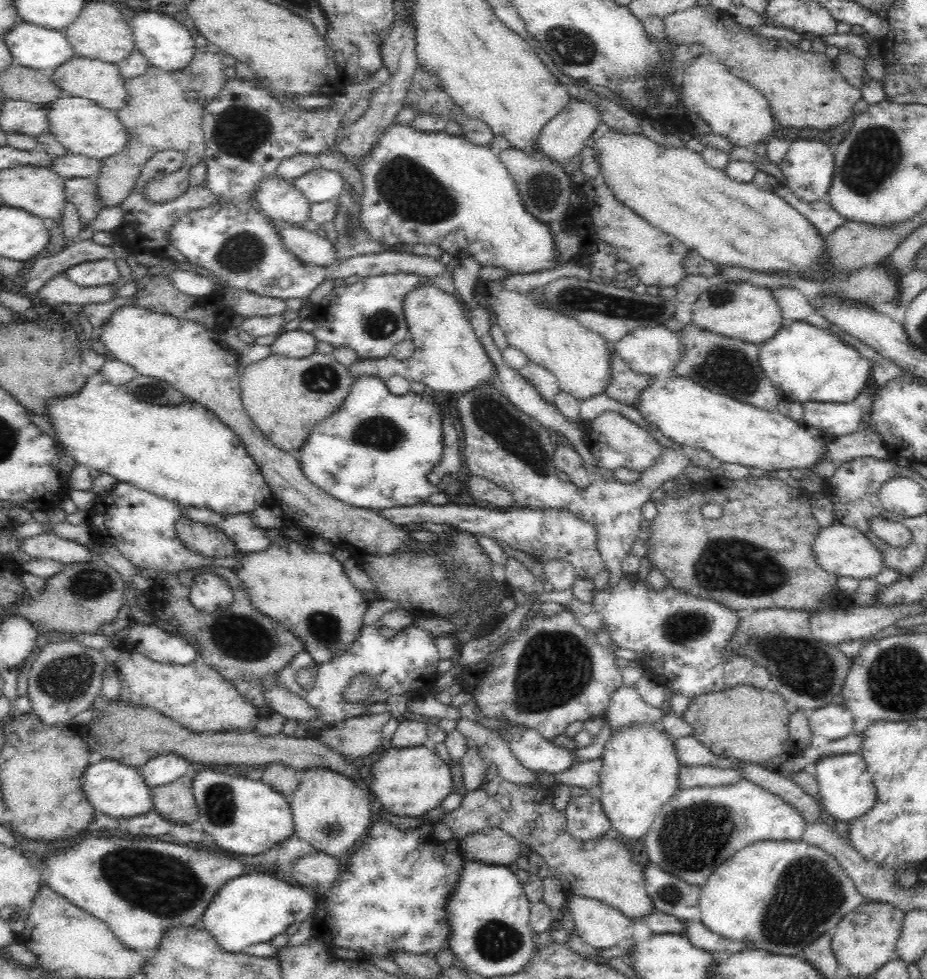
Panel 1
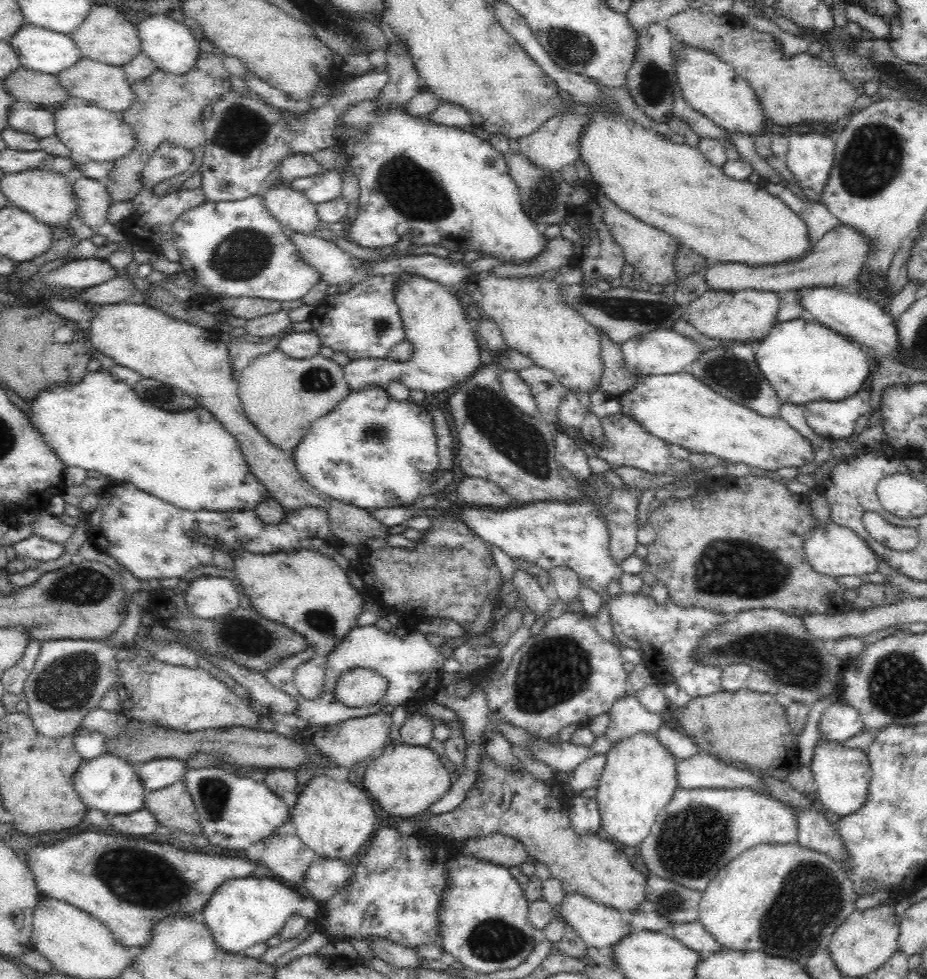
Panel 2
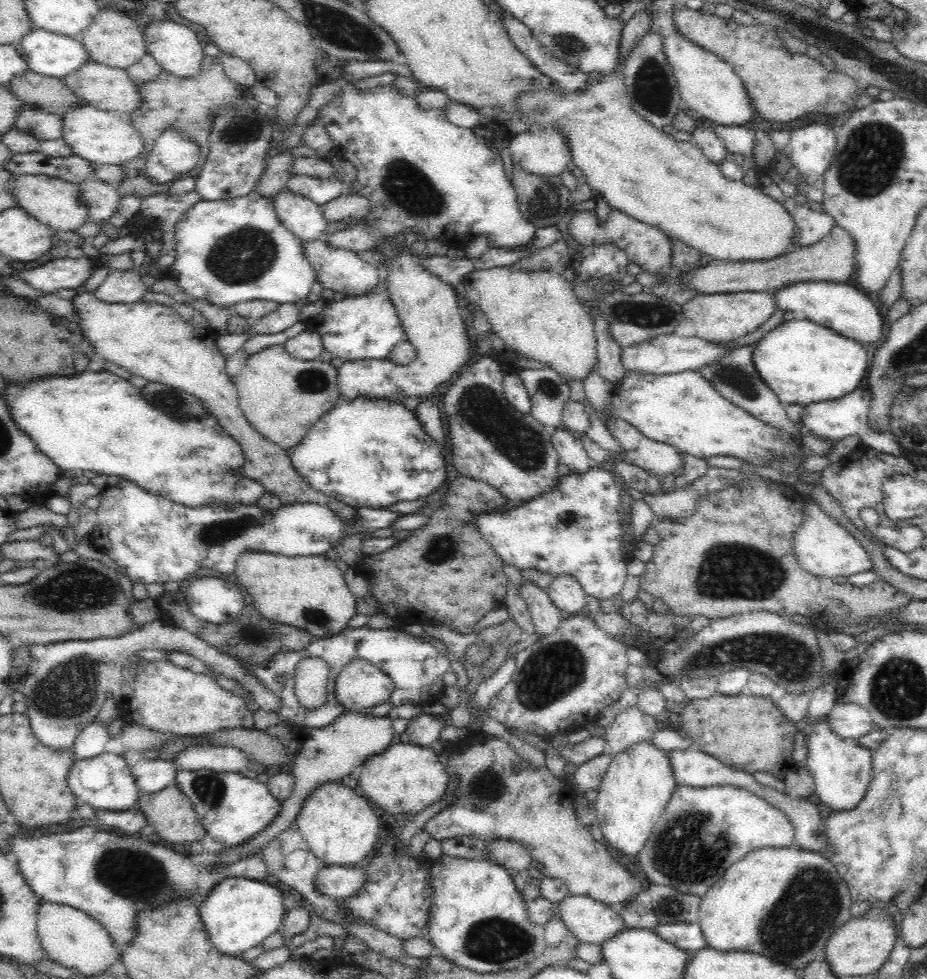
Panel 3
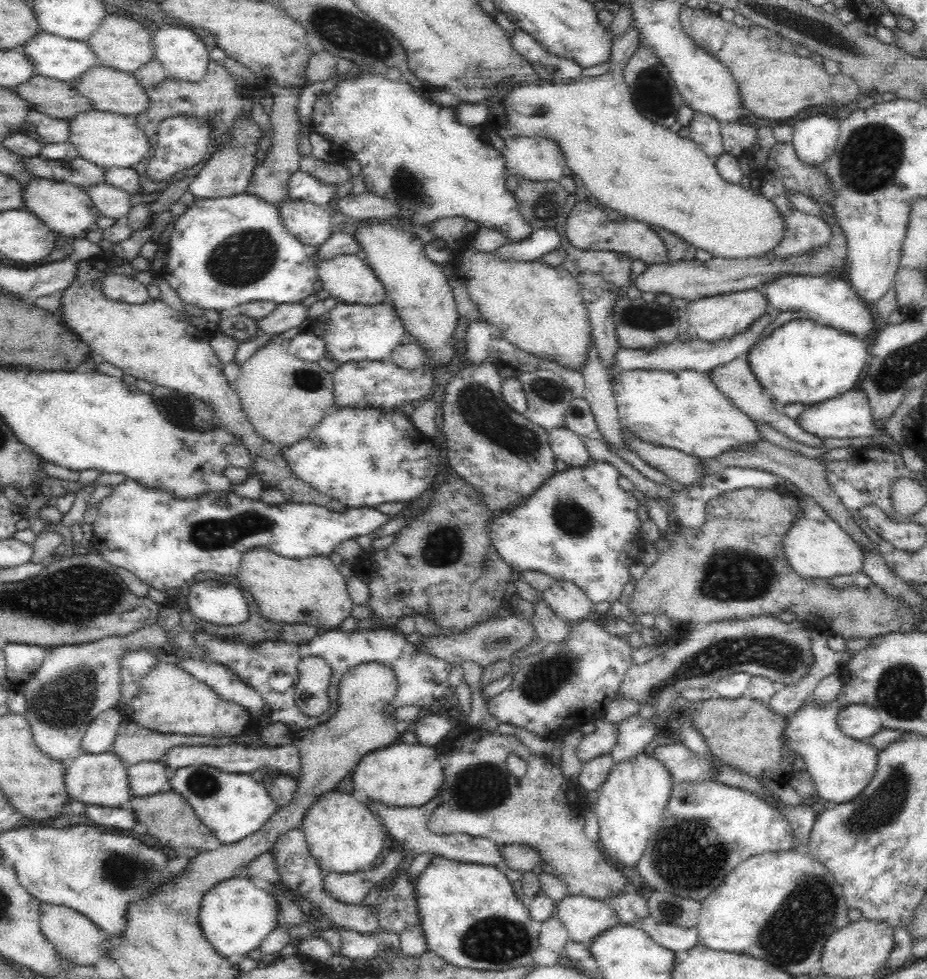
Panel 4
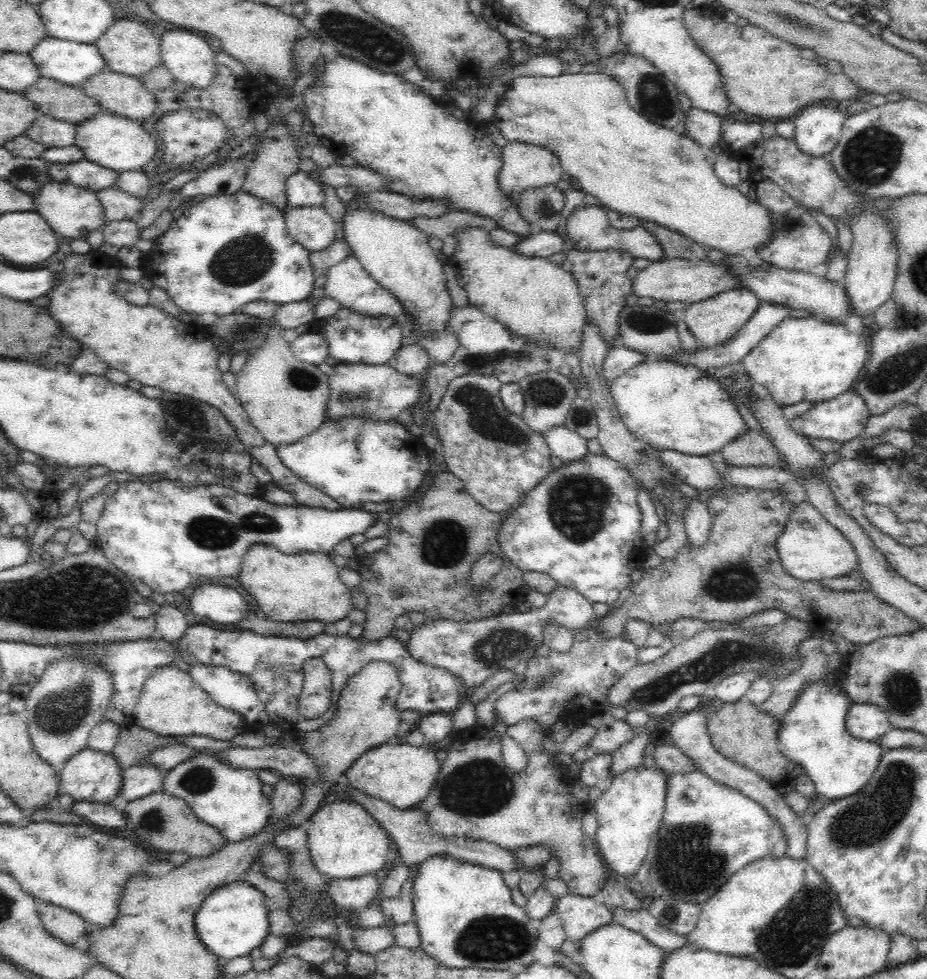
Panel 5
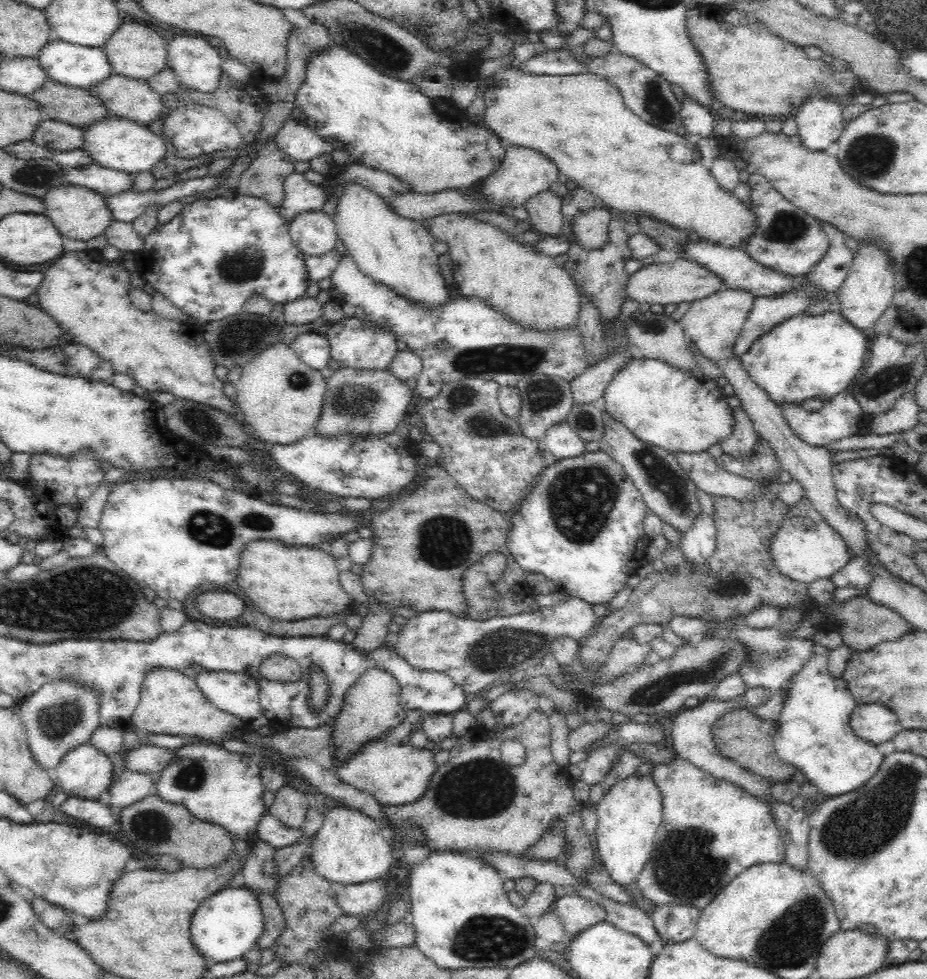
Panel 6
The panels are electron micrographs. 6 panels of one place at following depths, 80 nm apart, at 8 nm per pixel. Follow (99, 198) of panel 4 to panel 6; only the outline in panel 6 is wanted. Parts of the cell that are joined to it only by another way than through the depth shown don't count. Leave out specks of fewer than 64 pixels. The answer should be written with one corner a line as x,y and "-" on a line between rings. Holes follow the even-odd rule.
204,174
201,177
179,180
164,189
152,189
142,192
130,189
129,191
106,197
106,199
114,221
131,223
147,210
153,208
160,210
165,204
184,198
184,196
192,196
197,192
206,193
219,186
229,186
228,182
230,182
230,178
226,180
224,177
218,177
218,175
205,176

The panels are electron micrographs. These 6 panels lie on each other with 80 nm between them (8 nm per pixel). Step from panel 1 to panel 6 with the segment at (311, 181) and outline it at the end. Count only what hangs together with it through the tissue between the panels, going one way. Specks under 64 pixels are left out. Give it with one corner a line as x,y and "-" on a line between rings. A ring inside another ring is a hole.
291,172
286,176
283,187
284,200
276,210
288,224
297,214
320,211
324,206
322,188
309,182
304,173

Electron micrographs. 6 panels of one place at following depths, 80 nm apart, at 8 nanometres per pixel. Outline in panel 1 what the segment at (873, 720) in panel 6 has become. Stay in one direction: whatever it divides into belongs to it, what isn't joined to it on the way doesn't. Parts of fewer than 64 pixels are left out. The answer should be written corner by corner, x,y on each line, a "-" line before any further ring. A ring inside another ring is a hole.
839,700
831,705
808,712
809,725
814,735
837,741
854,733
854,715

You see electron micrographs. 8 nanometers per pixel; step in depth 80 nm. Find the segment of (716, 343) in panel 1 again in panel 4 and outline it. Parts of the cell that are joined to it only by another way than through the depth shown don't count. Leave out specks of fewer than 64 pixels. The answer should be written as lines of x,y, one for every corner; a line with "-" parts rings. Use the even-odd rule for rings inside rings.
744,354
744,356
740,356
740,358
736,360
732,360
732,363
724,364
724,366
720,366
716,368
716,370
708,373
710,379
712,379
714,385
720,392
723,392
724,396
727,396
727,398
752,421
758,421
767,424
768,426
772,426
772,428
775,428
781,434
807,446
814,448
826,447
823,438
814,436
813,434
802,430
802,427
800,427
795,420
791,420
788,416
783,414
781,407
775,403
773,398
767,398
767,396
760,392
760,390
762,390
761,385
758,383
758,380
754,377
754,374
750,369
747,357
748,354

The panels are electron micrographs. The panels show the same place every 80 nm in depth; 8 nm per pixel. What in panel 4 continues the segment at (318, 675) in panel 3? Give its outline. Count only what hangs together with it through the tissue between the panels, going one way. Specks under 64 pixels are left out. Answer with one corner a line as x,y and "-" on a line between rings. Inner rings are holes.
306,656
297,664
294,701
300,712
317,717
329,709
332,670
322,656

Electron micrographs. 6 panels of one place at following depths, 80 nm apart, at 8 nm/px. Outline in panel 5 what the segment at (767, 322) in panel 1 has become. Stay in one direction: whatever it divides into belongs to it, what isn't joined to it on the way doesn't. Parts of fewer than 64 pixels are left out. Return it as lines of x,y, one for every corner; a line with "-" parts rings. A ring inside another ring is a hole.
730,288
706,300
689,303
685,308
684,320
687,329
696,339
698,348
716,348
736,336
736,333
748,322
748,318
754,314
760,302
752,290

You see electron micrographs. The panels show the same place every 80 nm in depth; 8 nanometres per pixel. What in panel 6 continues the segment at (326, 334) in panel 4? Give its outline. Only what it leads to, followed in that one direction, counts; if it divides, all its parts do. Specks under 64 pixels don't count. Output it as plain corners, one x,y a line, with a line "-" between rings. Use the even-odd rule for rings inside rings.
344,317
340,322
330,326
327,332
332,350
332,360
340,363
342,368
353,370
370,370
372,372
384,372
389,370
392,359
397,354
397,340
386,327
370,326
352,317

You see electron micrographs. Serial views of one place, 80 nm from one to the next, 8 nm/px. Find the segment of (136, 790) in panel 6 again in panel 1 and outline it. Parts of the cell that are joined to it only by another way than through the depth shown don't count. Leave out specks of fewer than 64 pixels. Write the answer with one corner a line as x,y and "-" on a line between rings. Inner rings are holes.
170,753
151,758
139,770
146,785
154,788
167,785
184,776
189,763
188,759

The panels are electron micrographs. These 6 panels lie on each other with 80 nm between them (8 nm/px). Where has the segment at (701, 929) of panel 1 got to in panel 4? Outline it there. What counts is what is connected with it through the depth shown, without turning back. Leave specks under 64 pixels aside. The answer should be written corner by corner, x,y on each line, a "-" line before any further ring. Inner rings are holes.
651,915
636,920
634,926
648,933
648,937
656,944
667,948
671,952
689,951
698,944
696,926
680,928
678,926
659,923

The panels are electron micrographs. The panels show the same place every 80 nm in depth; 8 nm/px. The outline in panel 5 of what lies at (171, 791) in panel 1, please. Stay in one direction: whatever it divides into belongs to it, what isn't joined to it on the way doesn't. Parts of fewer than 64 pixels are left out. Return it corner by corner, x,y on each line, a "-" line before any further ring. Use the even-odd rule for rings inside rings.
161,791
124,803
120,808
127,816
127,824
132,824
134,837
147,842
154,848
154,852
161,851
165,856
175,852
186,853
189,858
208,857
228,844
218,829
205,824
194,815
184,799

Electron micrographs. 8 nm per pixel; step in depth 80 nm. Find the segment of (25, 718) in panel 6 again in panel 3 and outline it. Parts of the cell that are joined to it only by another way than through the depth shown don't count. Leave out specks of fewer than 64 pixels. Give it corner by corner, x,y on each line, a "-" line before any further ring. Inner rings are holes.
158,619
114,638
31,644
30,649
35,656
34,668
25,675
19,691
25,696
25,715
36,739
58,753
72,750
78,733
96,718
106,700
118,702
122,699
122,669
136,652
147,648
190,654
204,662
207,668
223,674
226,678
233,678
246,690
251,690
254,702
264,710
272,712
280,708
280,699
276,698
270,689
262,686
262,683
258,683
254,674
246,673
246,669
236,663
228,653
221,653
215,646
204,642
195,634
168,624
164,619

